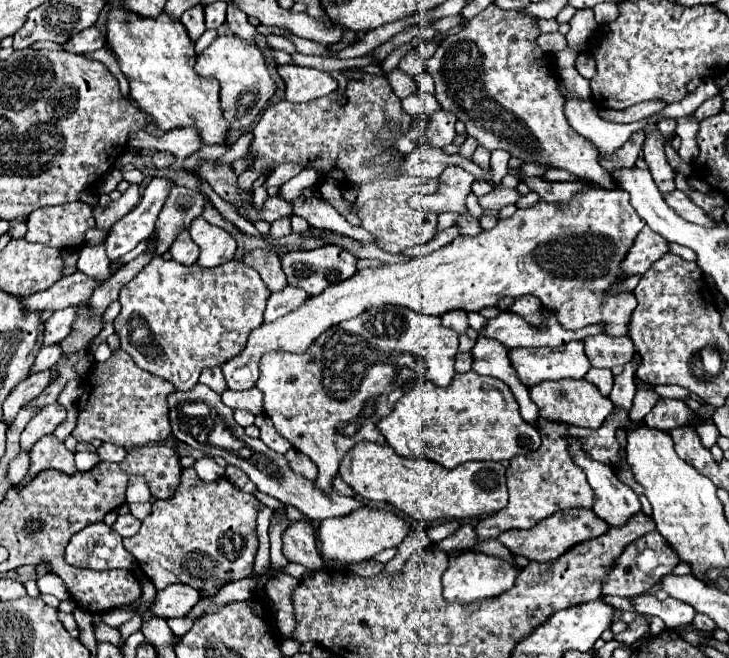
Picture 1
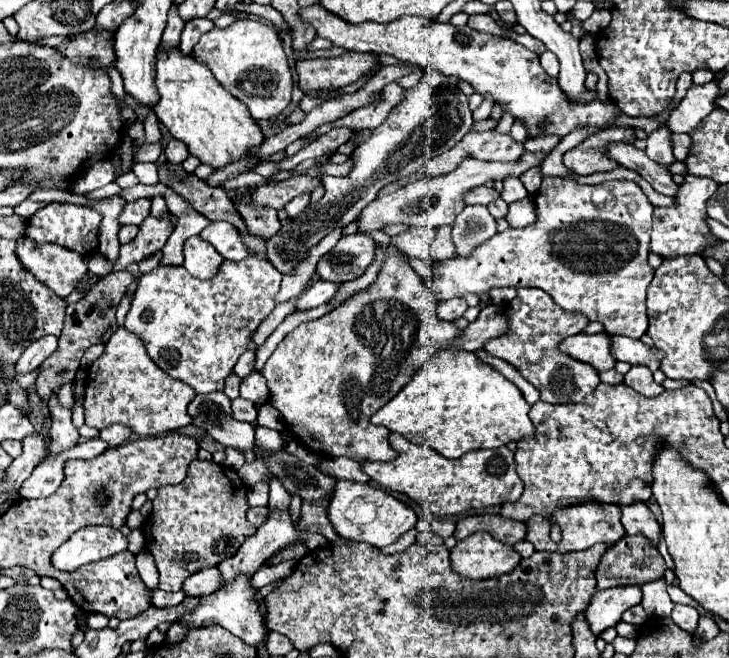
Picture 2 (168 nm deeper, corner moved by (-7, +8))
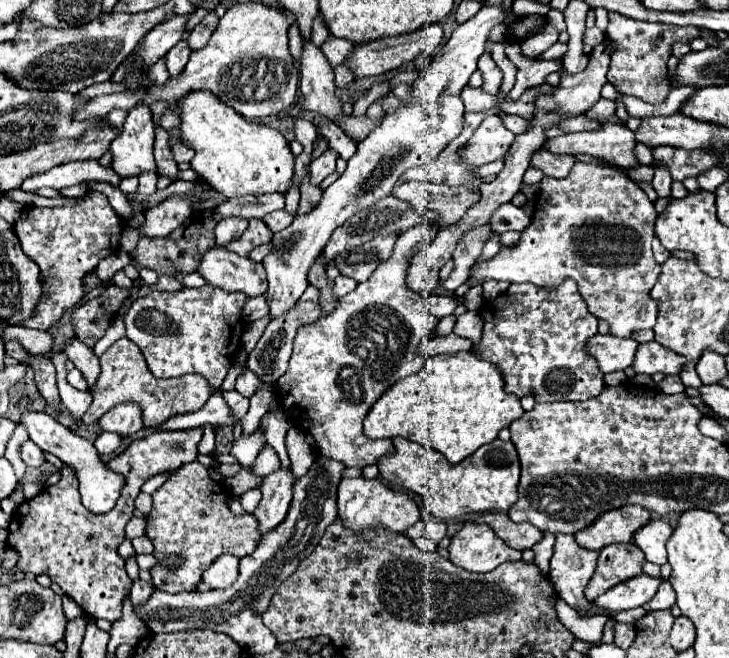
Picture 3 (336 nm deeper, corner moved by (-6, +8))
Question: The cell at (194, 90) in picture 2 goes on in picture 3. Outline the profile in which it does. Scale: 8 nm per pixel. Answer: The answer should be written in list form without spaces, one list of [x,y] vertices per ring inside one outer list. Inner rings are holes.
[[[211,90],[187,92],[175,106],[181,120],[181,142],[195,150],[191,168],[197,170],[211,188],[227,198],[275,190],[287,192],[293,178],[295,156],[283,134],[247,120]]]

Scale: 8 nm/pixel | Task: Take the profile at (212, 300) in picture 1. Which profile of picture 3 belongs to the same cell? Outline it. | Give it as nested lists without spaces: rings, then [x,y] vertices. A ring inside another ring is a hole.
[[[209,284],[201,288],[183,286],[181,290],[175,290],[175,292],[153,290],[147,296],[137,298],[131,304],[125,316],[127,338],[133,340],[141,348],[155,378],[175,378],[185,374],[199,374],[207,378],[215,394],[215,392],[221,392],[221,382],[233,364],[231,358],[235,358],[237,352],[241,350],[241,334],[245,326],[243,306],[247,300],[249,296],[243,292],[225,292]]]

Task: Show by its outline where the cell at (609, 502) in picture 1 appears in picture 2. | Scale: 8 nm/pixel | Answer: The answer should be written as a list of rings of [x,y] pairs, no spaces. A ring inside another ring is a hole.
[[[636,502],[632,506],[620,506],[620,510],[622,510],[622,524],[628,534],[642,534],[652,546],[658,546],[662,528],[646,504]]]

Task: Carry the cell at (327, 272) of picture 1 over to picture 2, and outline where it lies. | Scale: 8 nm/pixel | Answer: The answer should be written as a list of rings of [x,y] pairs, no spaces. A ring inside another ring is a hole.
[[[350,234],[340,238],[340,242],[320,258],[316,272],[322,280],[348,282],[364,274],[364,270],[374,262],[378,244],[366,234]]]

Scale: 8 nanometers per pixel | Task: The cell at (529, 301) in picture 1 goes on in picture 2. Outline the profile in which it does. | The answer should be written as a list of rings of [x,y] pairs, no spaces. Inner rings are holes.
[[[518,288],[518,296],[504,304],[502,314],[508,320],[506,334],[488,340],[484,348],[492,356],[512,364],[522,374],[522,378],[540,392],[540,400],[550,404],[582,402],[596,390],[600,384],[598,372],[580,360],[568,358],[568,354],[560,352],[558,348],[564,338],[582,332],[588,326],[588,318],[584,318],[580,312],[560,310],[560,306],[556,306],[556,302],[552,302],[544,290],[532,288]]]

